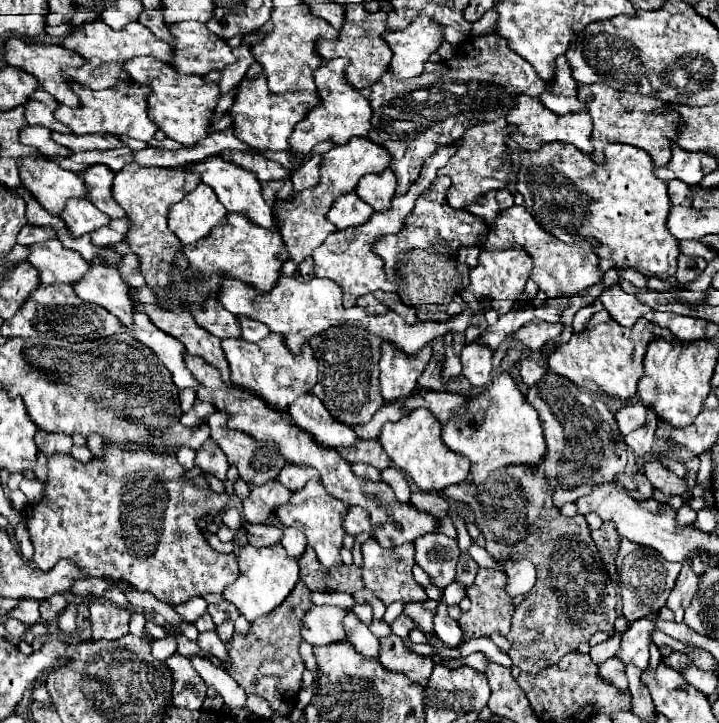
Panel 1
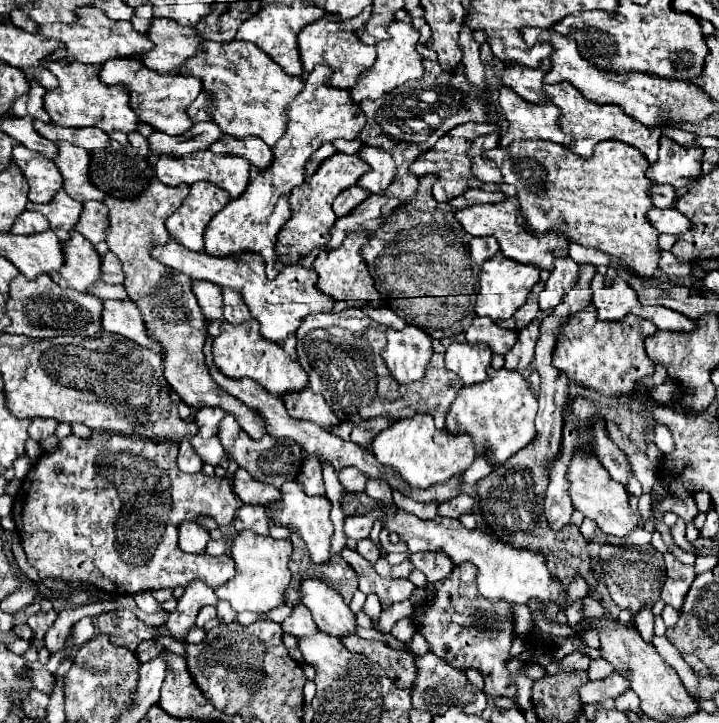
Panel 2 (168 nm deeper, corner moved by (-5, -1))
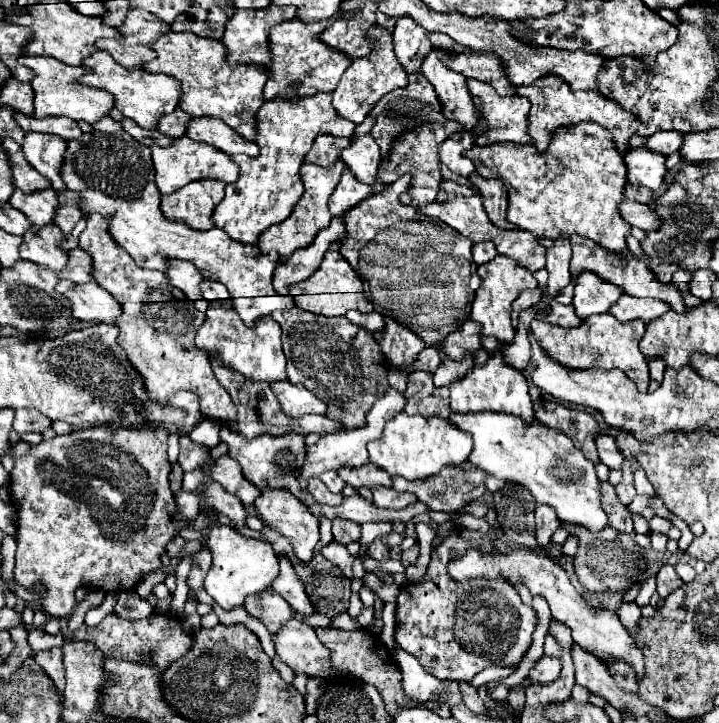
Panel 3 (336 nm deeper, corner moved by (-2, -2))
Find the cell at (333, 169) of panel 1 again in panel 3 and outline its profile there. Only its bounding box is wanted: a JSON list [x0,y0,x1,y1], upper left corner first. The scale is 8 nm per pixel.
[259,160,347,258]

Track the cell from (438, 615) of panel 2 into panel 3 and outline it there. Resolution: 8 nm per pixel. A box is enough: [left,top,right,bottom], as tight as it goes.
[397,528,537,682]

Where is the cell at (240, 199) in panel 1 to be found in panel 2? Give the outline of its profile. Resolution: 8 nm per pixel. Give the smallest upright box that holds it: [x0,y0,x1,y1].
[156,149,250,199]

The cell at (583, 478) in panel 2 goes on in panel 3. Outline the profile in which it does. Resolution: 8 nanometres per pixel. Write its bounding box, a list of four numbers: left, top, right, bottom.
[449,412,609,532]

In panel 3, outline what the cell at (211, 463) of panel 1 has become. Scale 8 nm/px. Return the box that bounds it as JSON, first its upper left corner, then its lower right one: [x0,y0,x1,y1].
[179,434,211,472]

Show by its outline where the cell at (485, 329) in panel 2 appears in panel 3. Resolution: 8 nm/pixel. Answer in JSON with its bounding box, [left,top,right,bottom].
[443,320,481,360]

